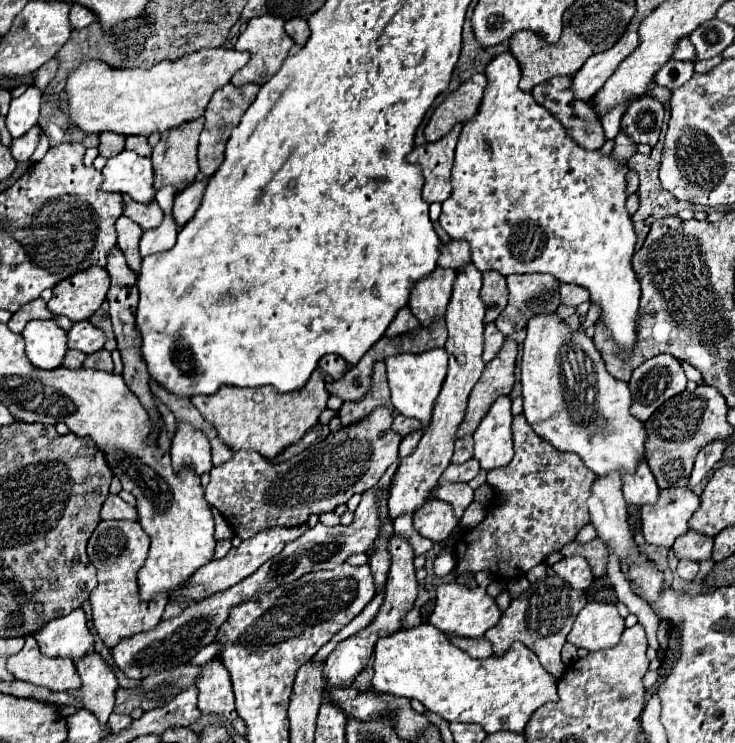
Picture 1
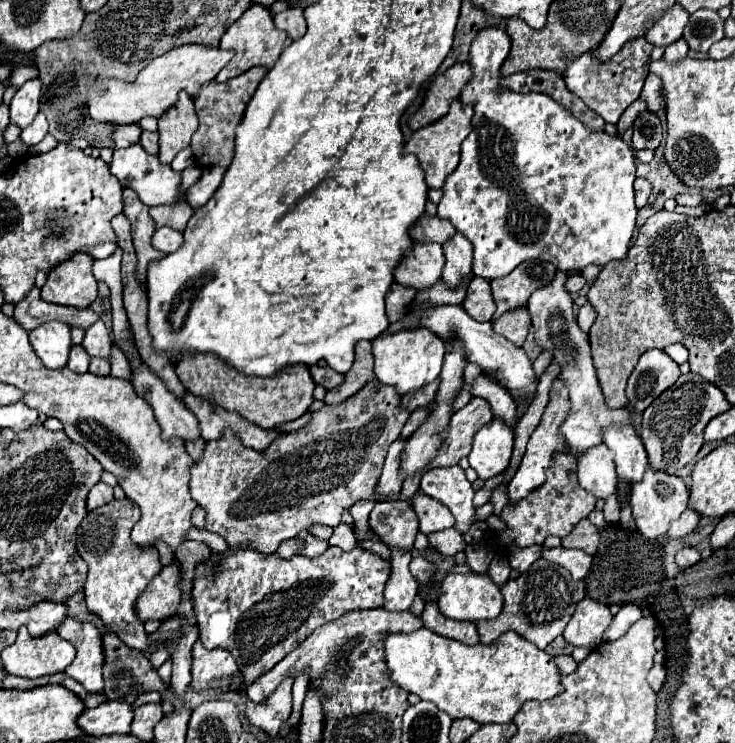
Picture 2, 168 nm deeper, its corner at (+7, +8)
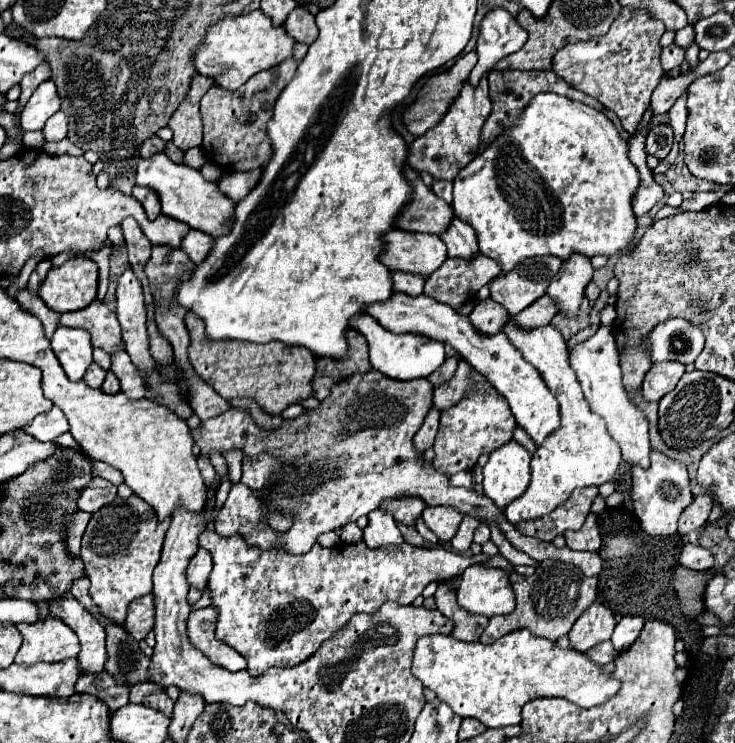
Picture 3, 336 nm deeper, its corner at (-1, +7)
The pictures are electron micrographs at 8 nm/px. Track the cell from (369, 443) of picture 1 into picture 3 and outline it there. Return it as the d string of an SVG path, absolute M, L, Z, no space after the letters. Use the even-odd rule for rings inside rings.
M370 371L366 375L352 375L350 379L344 379L332 387L332 393L328 399L324 399L316 409L306 411L298 419L284 419L284 423L274 429L274 431L264 431L260 429L246 411L240 409L230 409L220 417L214 417L210 421L202 421L202 427L192 431L194 441L200 447L200 457L212 455L212 451L218 451L220 455L226 455L228 451L240 449L244 457L258 457L262 453L272 455L274 459L282 459L282 473L274 475L270 479L270 485L256 495L248 485L234 483L226 503L220 507L214 529L218 535L240 535L248 543L248 547L258 547L260 551L286 551L290 555L300 555L304 551L310 551L310 547L316 543L316 539L322 533L334 531L338 527L344 527L346 523L356 521L362 515L368 515L370 511L378 509L382 501L386 499L402 499L402 497L420 497L426 505L450 505L456 507L462 513L478 513L482 515L484 521L496 519L500 529L504 531L506 539L530 555L532 559L546 561L546 559L558 559L566 563L574 563L584 571L586 577L594 577L602 571L602 559L598 553L590 551L572 551L568 547L556 549L552 543L540 541L536 537L526 537L522 535L512 523L506 521L504 513L496 509L496 505L488 497L480 497L476 491L468 491L462 487L448 487L448 477L432 471L432 465L424 467L422 455L416 455L416 449L412 447L412 437L420 429L420 423L426 419L428 411L432 409L432 385L426 379L414 379L412 383L400 383L394 379L388 379L386 375L380 375L380 371ZM270 509L282 511L284 515L292 515L292 525L288 531L278 533L274 531L266 519Z

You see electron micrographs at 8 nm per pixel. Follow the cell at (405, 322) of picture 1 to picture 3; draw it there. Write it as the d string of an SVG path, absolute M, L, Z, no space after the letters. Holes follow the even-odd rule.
M394 271L392 281L394 281L396 293L406 293L406 295L414 295L414 297L420 295L422 287L424 287L424 279L420 279L420 275L404 275L402 271Z

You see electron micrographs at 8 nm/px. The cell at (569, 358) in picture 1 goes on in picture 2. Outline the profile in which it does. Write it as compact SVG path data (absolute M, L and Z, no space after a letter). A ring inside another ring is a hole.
M558 270L554 280L544 286L538 288L530 300L528 300L528 310L532 316L532 326L536 330L536 342L544 348L544 350L552 350L554 352L554 362L558 362L562 366L560 378L566 382L568 390L570 390L570 416L568 420L560 426L560 432L564 434L568 446L574 452L586 452L588 448L596 446L602 442L602 430L614 422L620 424L632 424L628 410L612 410L606 406L604 402L604 394L598 386L598 376L590 358L590 342L588 336L580 330L580 326L574 320L572 314L572 296L570 292L564 288L566 280L568 280L568 272Z

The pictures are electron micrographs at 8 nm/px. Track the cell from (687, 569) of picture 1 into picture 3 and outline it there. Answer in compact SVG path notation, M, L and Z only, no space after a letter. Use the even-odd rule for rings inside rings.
M686 545L680 553L680 565L702 571L702 569L710 569L714 565L714 557L708 549L704 549L700 545Z

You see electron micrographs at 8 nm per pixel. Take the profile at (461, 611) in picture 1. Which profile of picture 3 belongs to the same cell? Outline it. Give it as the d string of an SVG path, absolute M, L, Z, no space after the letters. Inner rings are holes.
M472 565L460 577L458 605L472 615L508 615L514 611L514 593L504 569Z

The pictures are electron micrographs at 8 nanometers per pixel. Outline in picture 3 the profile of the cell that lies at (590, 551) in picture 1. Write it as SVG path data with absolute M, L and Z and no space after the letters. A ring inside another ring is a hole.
M590 513L586 517L586 523L580 531L566 531L564 533L566 545L570 549L582 549L582 551L600 551L602 545L602 537L598 531L598 523L596 523L596 515Z

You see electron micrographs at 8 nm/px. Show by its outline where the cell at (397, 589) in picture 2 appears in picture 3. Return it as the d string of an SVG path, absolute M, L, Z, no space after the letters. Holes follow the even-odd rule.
M380 509L368 513L368 527L364 527L364 543L370 549L378 547L400 547L404 537L392 519L392 515L382 513Z

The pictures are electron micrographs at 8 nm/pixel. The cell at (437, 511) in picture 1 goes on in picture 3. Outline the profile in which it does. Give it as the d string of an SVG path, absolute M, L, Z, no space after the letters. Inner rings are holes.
M426 507L422 513L422 519L424 519L426 527L436 533L440 543L446 543L458 531L462 513L454 507Z

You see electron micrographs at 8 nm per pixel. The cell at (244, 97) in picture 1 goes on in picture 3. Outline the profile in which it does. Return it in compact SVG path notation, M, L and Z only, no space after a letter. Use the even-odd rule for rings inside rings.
M288 59L272 69L256 73L236 91L226 91L218 85L212 85L206 91L200 101L200 113L204 121L202 149L208 163L214 163L224 171L252 171L266 163L270 145L264 135L264 123L268 123L272 117L272 103L284 89L284 83L292 79L296 67L298 63L294 59Z

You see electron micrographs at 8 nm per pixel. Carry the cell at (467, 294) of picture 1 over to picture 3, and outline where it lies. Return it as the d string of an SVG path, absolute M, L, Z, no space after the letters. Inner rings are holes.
M454 219L452 225L448 227L448 231L444 235L440 235L440 239L446 243L448 257L452 257L452 259L470 261L478 255L478 247L476 247L478 235L468 223L460 223L460 219Z

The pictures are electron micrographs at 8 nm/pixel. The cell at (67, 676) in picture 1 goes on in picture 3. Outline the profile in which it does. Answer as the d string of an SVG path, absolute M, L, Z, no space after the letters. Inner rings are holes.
M56 617L40 619L34 625L18 623L24 643L14 663L30 667L36 663L56 663L68 657L78 657L80 643L76 633Z

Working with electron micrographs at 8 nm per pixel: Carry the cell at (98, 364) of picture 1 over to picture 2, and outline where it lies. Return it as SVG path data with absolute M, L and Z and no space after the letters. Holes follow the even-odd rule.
M92 358L90 360L90 374L108 376L110 374L110 362L104 360L104 358Z

